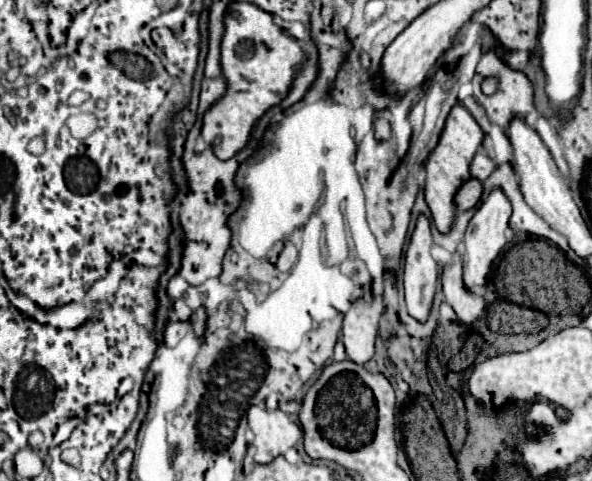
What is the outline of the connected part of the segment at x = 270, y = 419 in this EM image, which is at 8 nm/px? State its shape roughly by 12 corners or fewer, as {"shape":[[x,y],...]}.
{"shape":[[281,409],[247,413],[255,461],[269,463],[303,437]]}

